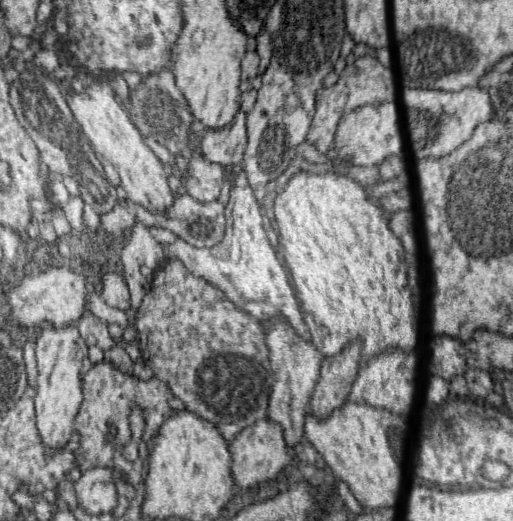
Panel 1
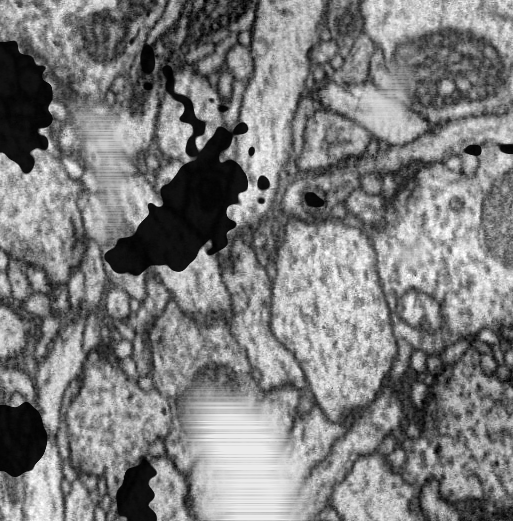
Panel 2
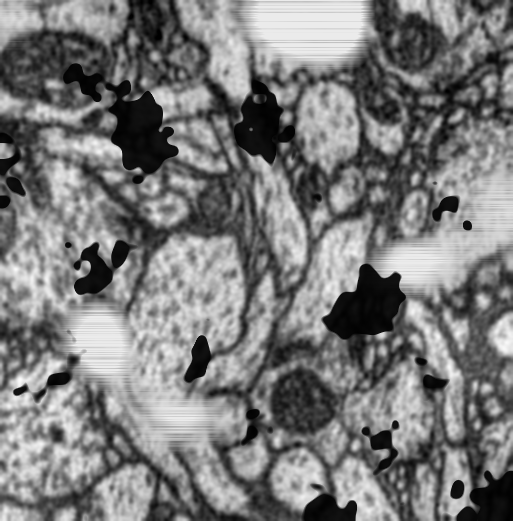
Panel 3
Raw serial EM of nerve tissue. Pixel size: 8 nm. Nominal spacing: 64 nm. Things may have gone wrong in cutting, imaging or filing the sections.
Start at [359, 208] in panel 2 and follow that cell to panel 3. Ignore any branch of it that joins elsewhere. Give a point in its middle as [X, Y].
[163, 214]

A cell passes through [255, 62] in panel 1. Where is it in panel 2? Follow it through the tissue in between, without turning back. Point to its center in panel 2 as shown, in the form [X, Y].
[239, 62]

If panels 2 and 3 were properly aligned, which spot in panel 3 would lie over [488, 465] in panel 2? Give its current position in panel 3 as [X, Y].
[25, 459]

